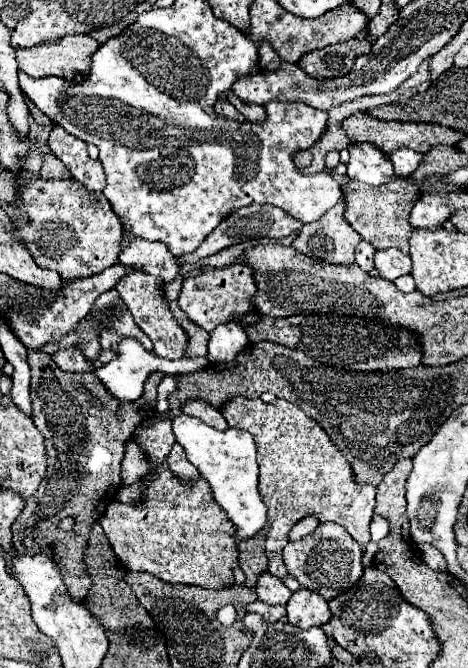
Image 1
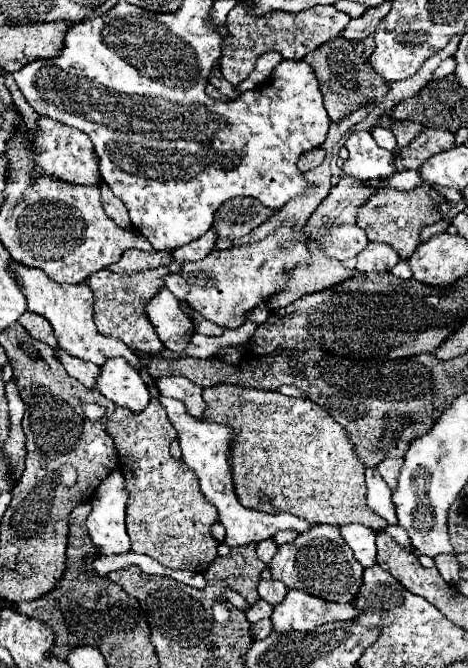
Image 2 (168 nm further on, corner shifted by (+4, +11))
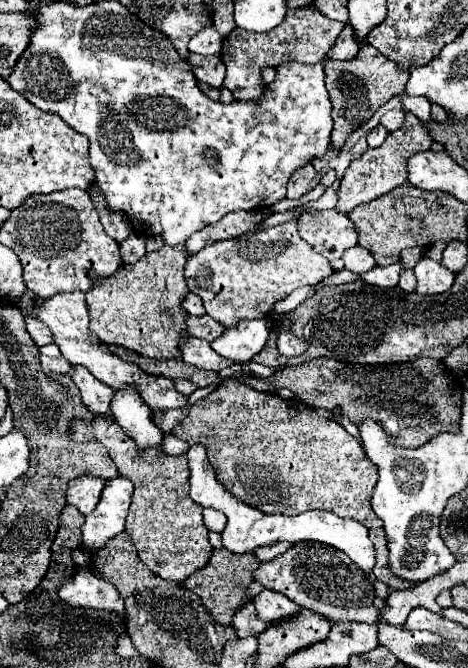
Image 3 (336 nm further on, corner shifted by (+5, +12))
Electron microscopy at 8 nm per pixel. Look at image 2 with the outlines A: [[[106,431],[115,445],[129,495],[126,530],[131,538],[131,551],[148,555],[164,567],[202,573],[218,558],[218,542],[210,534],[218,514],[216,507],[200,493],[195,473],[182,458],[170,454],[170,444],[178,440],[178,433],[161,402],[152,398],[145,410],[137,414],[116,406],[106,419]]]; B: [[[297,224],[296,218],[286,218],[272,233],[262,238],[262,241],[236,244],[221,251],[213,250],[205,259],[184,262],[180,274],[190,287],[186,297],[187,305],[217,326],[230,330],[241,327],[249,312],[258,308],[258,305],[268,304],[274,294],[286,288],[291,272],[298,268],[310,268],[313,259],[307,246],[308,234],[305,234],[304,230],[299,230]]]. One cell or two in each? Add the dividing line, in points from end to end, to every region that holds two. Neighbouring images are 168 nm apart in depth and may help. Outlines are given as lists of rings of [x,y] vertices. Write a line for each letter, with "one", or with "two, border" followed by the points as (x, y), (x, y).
A: one
B: one

